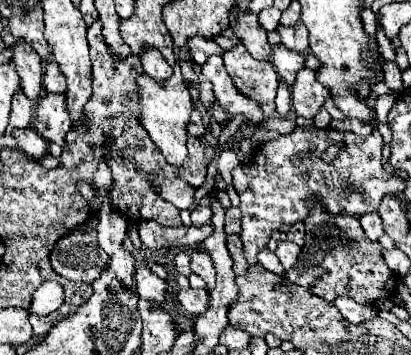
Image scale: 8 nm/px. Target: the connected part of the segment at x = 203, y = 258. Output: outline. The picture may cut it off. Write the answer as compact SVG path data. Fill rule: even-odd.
M200 250L200 252L192 254L192 272L196 272L206 282L208 292L216 286L216 270L214 270L212 258L206 250Z

